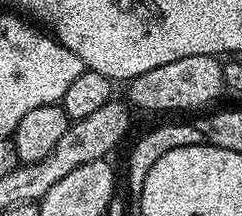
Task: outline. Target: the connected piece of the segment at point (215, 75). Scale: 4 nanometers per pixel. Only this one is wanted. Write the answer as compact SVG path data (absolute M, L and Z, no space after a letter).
M211 54L182 56L182 60L170 60L162 68L142 72L127 83L126 89L127 101L140 110L200 110L225 93L224 68L221 59Z

